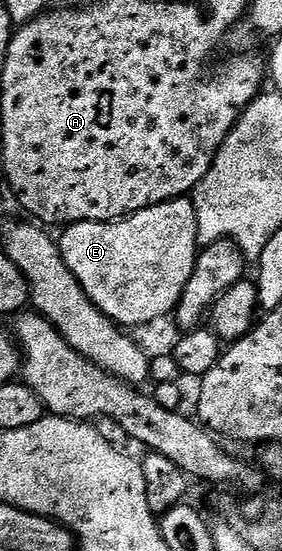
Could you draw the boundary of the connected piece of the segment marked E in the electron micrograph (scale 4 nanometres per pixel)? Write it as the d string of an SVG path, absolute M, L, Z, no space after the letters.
M189 196L177 197L159 205L153 205L144 211L133 213L132 216L124 217L117 221L77 221L74 225L65 226L61 233L62 237L59 236L57 238L58 250L62 253L62 258L68 267L68 271L72 271L72 275L76 275L80 287L86 292L90 302L119 327L150 325L153 321L160 320L161 317L169 318L173 314L174 308L178 306L178 300L184 291L184 287L188 287L188 279L192 279L192 271L196 267L196 259L200 252L198 228L196 227L196 211L194 210L193 200Z

